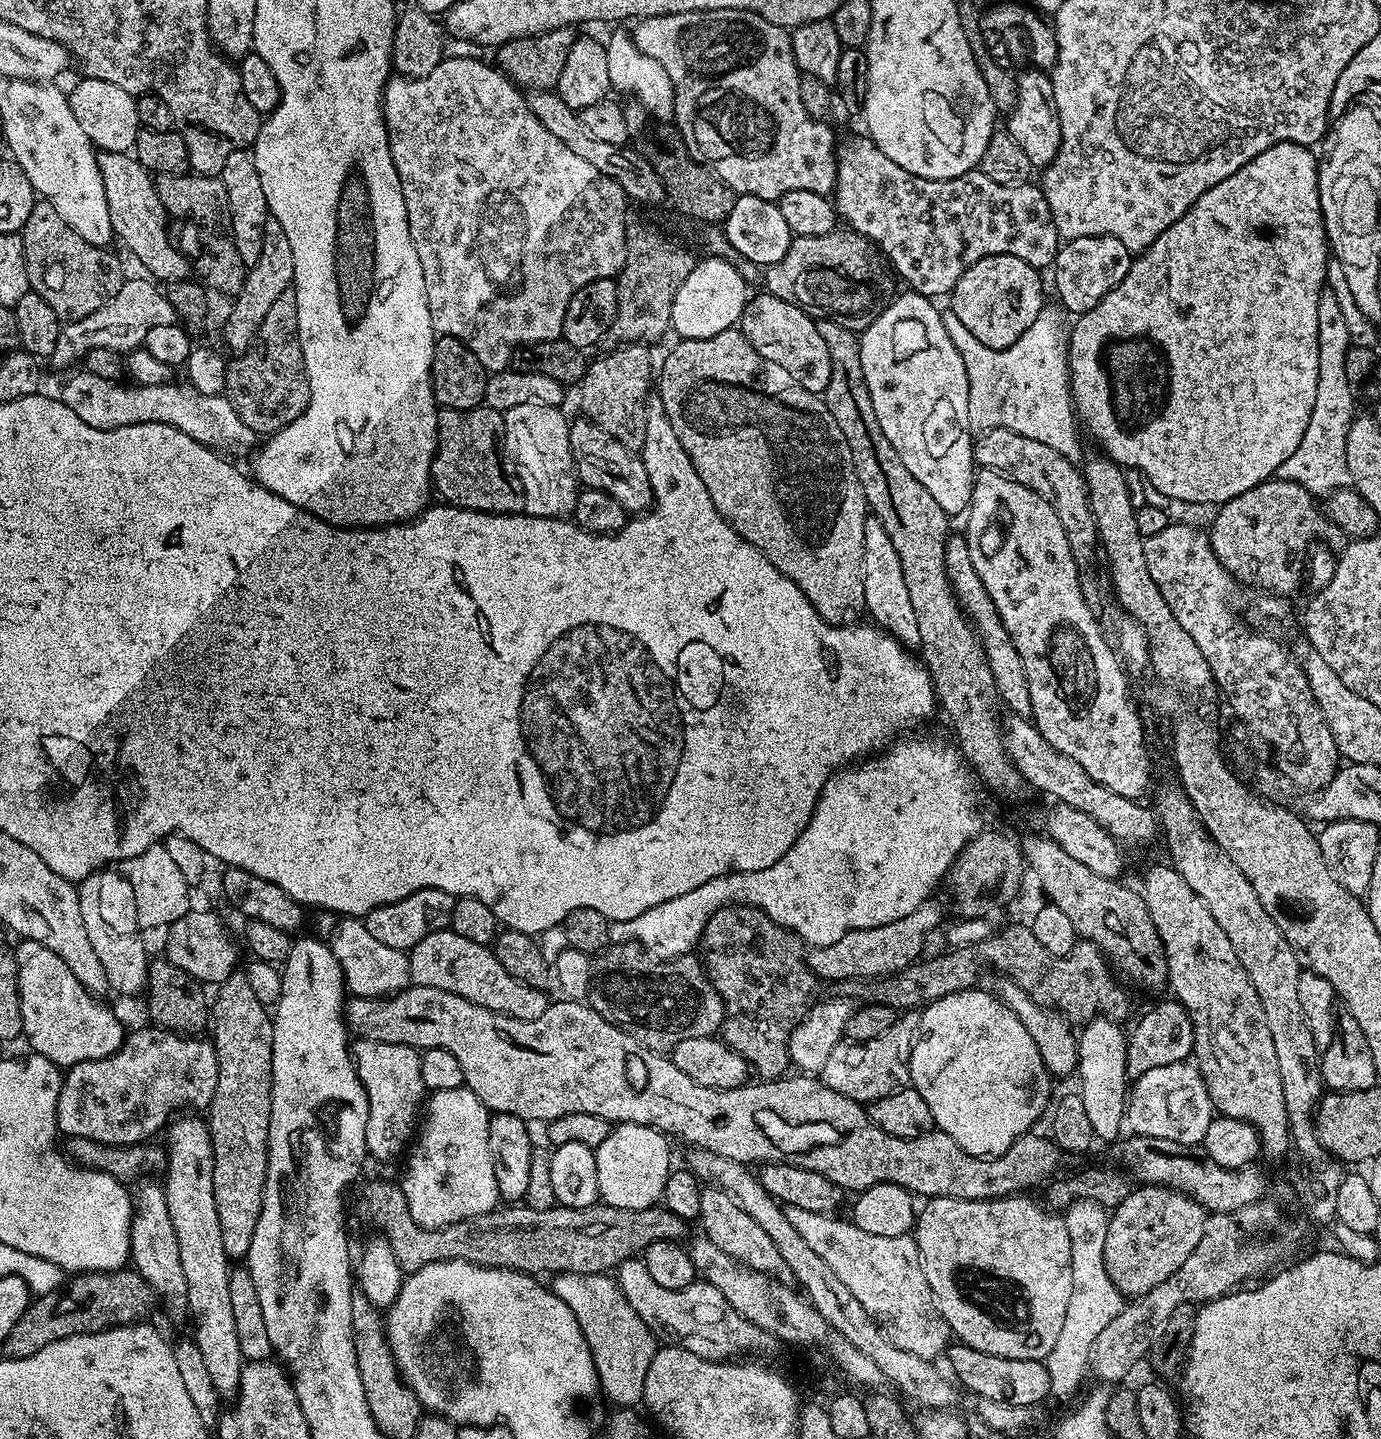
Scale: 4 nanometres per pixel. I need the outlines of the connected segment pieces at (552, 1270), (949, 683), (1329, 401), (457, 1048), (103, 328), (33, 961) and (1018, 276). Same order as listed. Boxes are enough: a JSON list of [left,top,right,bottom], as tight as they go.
[[362,1180,680,1274],[816,318,1002,760],[1275,294,1358,496],[346,986,1061,1200],[51,279,178,364],[14,939,126,1066],[950,254,1046,348]]

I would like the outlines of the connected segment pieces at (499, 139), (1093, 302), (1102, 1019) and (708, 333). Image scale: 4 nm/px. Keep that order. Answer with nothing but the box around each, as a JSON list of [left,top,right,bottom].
[[382,58,630,373],[1054,236,1133,314],[1078,1014,1130,1141],[671,257,750,340]]

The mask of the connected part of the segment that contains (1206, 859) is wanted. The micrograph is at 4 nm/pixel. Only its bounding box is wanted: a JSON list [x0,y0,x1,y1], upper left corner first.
[1154,786,1322,1104]

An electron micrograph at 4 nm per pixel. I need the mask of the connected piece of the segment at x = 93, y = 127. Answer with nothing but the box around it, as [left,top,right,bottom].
[67,76,140,153]

